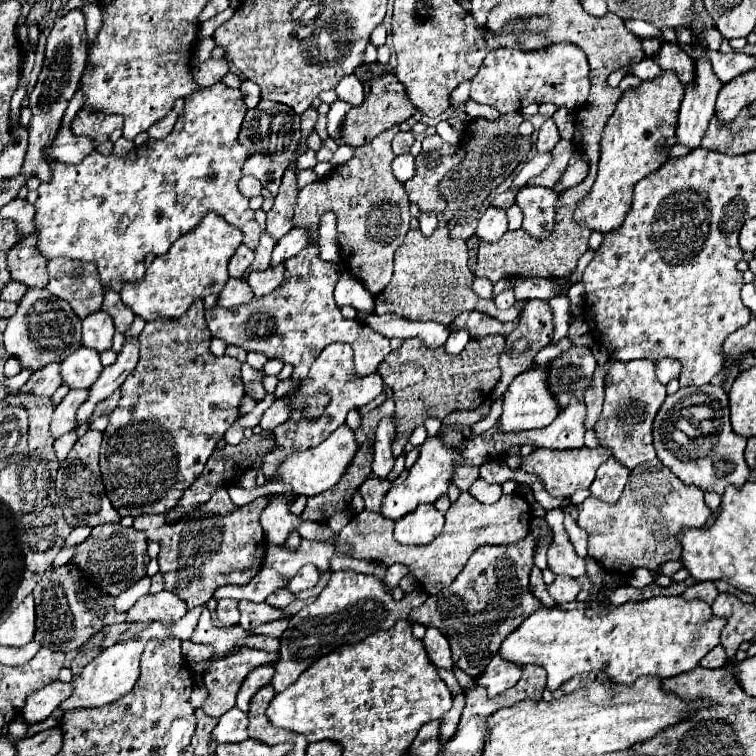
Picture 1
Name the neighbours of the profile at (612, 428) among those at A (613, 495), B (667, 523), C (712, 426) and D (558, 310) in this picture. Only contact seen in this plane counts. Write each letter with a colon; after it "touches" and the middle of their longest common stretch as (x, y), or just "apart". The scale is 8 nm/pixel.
A: touches (620, 462)
B: touches (643, 463)
C: touches (652, 426)
D: apart

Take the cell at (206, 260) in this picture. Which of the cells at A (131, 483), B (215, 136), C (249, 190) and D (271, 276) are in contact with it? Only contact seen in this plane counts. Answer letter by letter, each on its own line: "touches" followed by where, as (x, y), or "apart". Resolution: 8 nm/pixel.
A: touches (179, 317)
B: touches (199, 223)
C: apart
D: apart

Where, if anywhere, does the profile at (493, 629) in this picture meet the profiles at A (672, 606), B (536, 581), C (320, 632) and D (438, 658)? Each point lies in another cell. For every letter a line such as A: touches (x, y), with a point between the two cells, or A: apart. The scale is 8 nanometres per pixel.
A: touches (516, 628)
B: touches (529, 587)
C: touches (417, 607)
D: touches (447, 640)

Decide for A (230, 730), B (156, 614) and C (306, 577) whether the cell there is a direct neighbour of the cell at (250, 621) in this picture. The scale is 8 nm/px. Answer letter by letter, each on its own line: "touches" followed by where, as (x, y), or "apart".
A: apart
B: apart
C: apart

